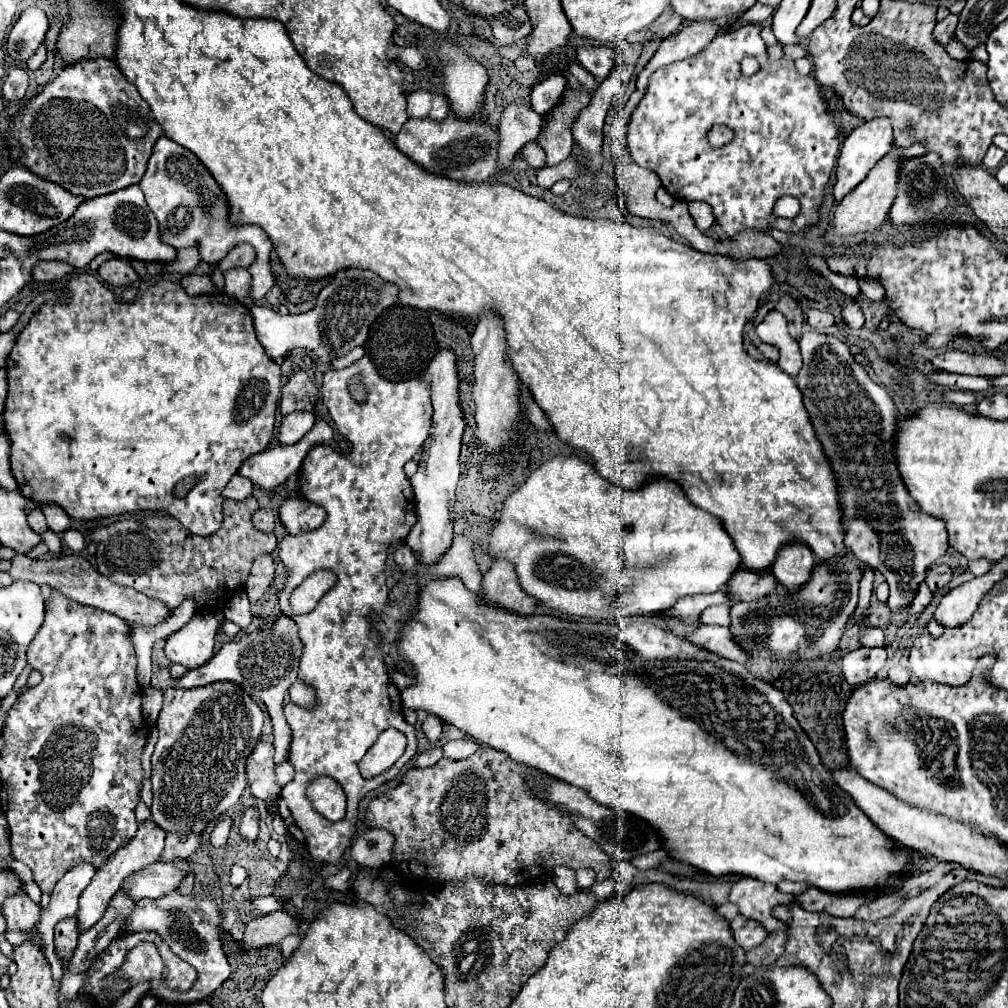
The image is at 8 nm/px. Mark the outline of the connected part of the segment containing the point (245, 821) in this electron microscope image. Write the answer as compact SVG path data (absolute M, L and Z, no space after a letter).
M249 806L241 818L239 824L241 836L247 840L257 840L257 832L259 832L259 808L257 806Z

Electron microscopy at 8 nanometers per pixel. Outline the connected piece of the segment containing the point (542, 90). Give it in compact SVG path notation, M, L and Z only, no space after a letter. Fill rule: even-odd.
M553 74L553 76L545 78L531 92L531 108L537 114L549 112L559 102L565 86L567 86L567 80L563 74Z

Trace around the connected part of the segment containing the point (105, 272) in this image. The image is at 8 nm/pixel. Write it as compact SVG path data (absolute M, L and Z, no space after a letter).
M113 258L101 264L97 272L111 286L129 286L137 280L137 272L131 268L131 264L125 258Z

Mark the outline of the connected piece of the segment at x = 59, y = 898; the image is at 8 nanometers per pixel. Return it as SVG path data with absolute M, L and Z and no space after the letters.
M81 862L73 866L57 884L51 894L51 904L41 912L41 924L39 924L39 936L47 948L47 960L51 968L55 968L55 982L61 980L61 966L59 960L53 956L53 928L59 920L67 916L75 916L77 912L77 900L81 890L87 888L87 884L93 880L95 868L89 862Z

